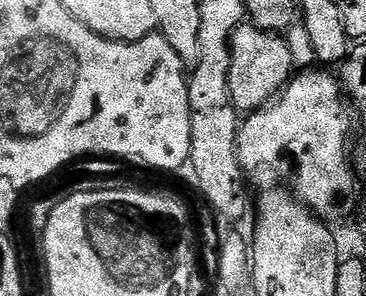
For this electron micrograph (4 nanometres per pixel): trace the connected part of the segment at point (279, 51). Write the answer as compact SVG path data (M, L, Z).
M245 22L232 35L230 58L230 98L241 114L251 114L268 107L284 91L294 75L290 46L283 35Z

